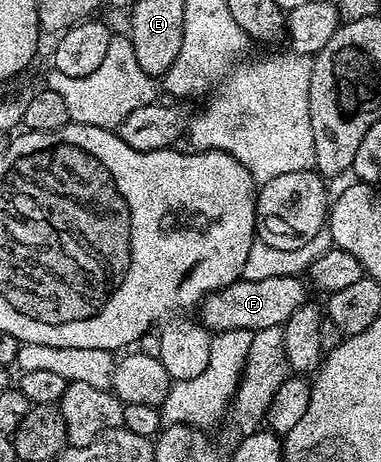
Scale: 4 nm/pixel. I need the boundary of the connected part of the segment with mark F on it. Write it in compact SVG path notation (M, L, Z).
M299 275L259 279L248 281L239 279L222 290L212 292L204 297L198 305L199 323L208 329L209 333L225 332L226 330L266 330L266 326L283 326L309 299L309 289L304 289L305 281Z

